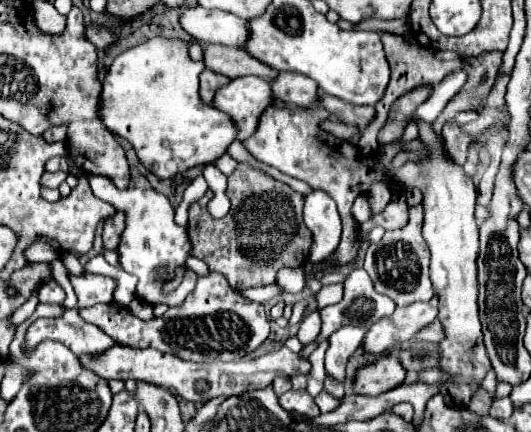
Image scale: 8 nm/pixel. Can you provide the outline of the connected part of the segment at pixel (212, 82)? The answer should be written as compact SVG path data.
M205 69L205 71L201 73L201 89L199 89L201 99L203 99L205 103L213 103L215 91L217 91L221 85L227 85L229 81L231 81L231 79L227 79L225 75L219 75L219 73L211 71L211 69Z

